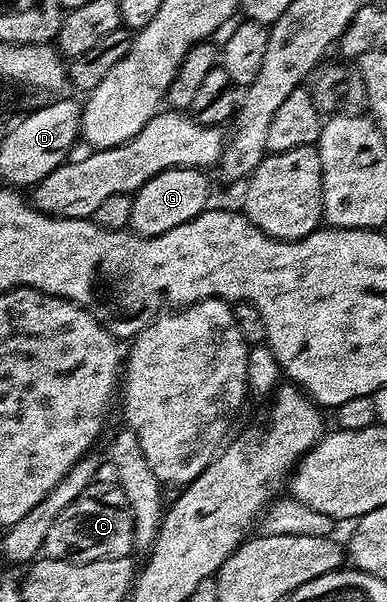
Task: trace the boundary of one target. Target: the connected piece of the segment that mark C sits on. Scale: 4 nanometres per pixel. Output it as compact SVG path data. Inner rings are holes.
M91 486L59 518L55 526L47 530L43 549L44 555L51 560L66 560L72 564L86 564L107 558L123 558L134 551L133 515L127 498L120 488Z

